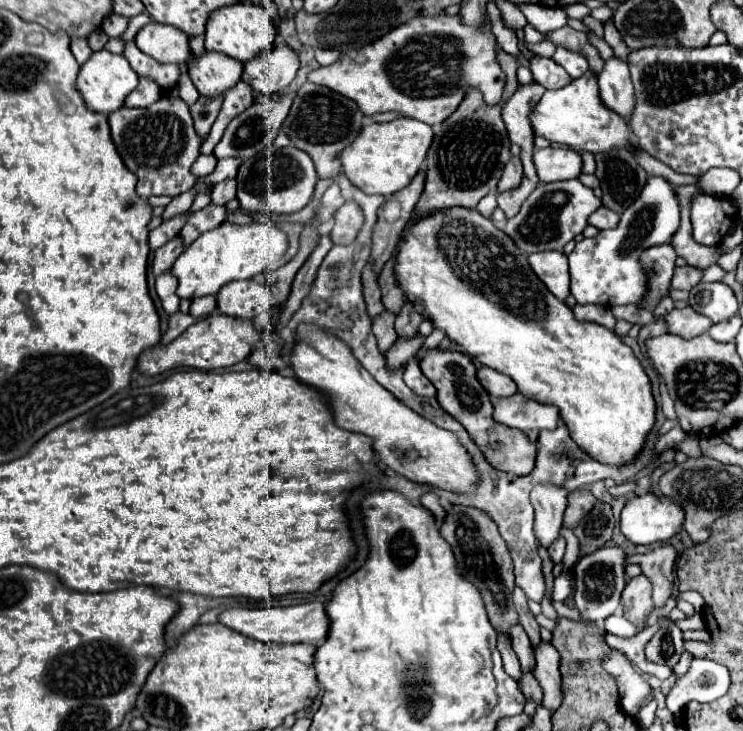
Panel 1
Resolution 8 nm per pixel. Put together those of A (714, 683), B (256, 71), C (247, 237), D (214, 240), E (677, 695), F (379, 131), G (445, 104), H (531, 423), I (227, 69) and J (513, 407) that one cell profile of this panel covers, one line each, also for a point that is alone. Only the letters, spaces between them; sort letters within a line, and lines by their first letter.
A E
B
C D
F
G
H J
I

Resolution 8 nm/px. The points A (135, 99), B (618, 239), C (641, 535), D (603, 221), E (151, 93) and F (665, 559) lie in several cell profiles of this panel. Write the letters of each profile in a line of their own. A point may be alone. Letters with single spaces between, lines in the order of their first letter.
A E
B
C
D
F

